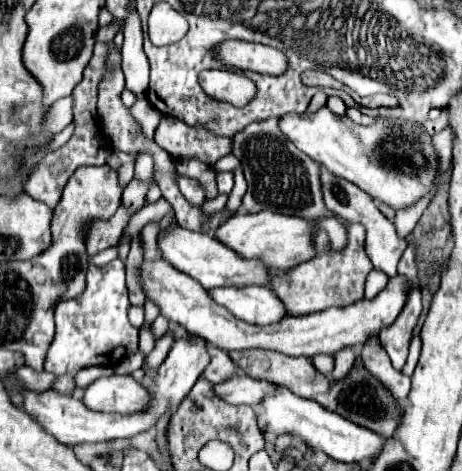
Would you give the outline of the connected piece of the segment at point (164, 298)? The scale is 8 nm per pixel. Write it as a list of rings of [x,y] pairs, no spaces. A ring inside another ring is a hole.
[[[142,260],[140,266],[140,282],[142,282],[142,290],[146,294],[148,300],[152,300],[158,308],[160,314],[164,318],[168,318],[172,324],[182,326],[186,332],[204,338],[208,344],[216,344],[218,348],[230,352],[230,350],[246,350],[246,348],[266,348],[266,350],[276,350],[288,356],[316,356],[316,354],[336,354],[340,348],[344,346],[360,346],[368,340],[368,336],[374,336],[380,332],[380,328],[392,324],[396,320],[396,316],[400,314],[400,308],[406,302],[406,292],[408,292],[408,284],[404,282],[402,276],[396,276],[388,282],[388,286],[374,298],[374,300],[360,300],[358,304],[350,304],[344,308],[328,308],[324,312],[314,312],[308,316],[284,316],[284,320],[276,322],[276,324],[268,324],[268,326],[256,326],[256,324],[244,324],[242,320],[236,320],[236,316],[232,316],[226,308],[220,308],[220,304],[216,304],[214,300],[210,300],[208,292],[198,284],[198,280],[192,280],[188,274],[176,270],[172,264],[168,264],[166,260]]]

